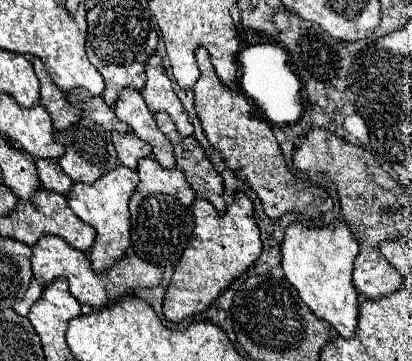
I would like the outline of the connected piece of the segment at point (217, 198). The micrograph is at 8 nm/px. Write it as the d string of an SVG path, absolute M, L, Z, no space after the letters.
M157 113L157 127L169 137L175 151L177 167L185 173L195 195L209 201L217 209L217 213L223 215L223 211L227 209L223 201L223 179L207 161L203 147L197 143L195 137L181 137L173 121L165 113Z

